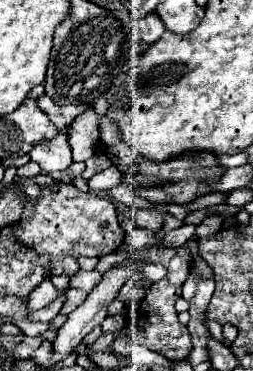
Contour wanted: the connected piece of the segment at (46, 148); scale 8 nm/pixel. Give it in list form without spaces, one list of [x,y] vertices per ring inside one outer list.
[[[56,134],[52,140],[38,142],[34,150],[30,150],[30,158],[44,168],[44,172],[54,172],[54,170],[64,170],[72,164],[72,154],[70,154],[70,144],[66,134]]]

